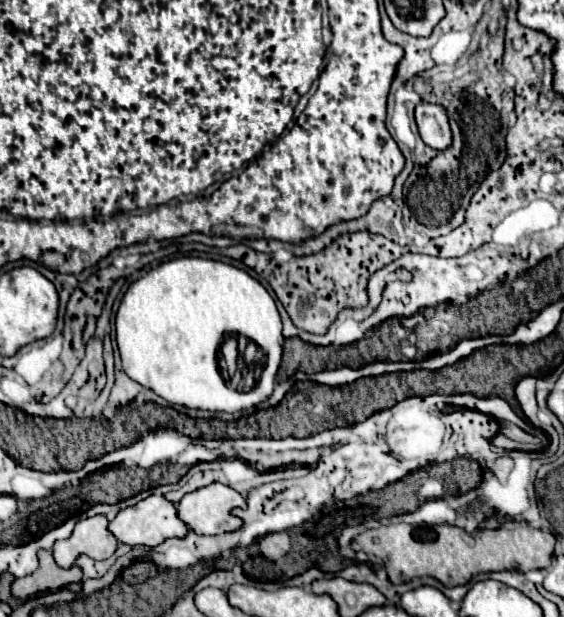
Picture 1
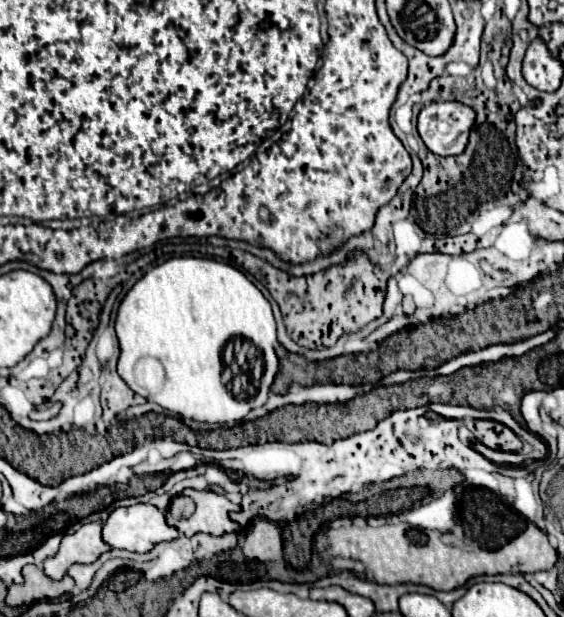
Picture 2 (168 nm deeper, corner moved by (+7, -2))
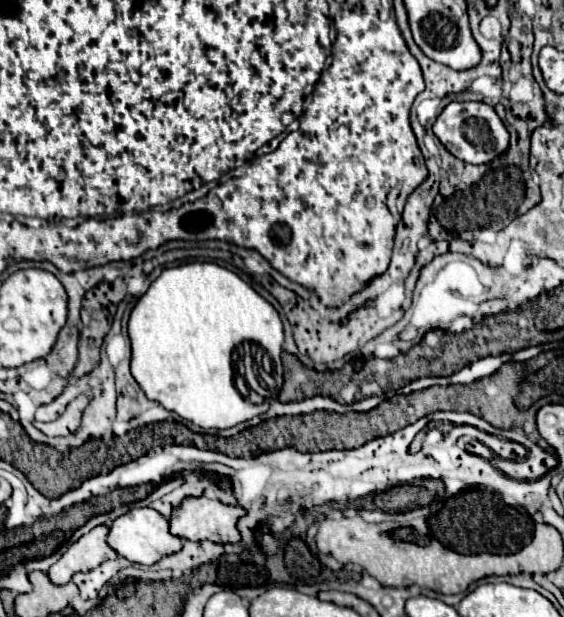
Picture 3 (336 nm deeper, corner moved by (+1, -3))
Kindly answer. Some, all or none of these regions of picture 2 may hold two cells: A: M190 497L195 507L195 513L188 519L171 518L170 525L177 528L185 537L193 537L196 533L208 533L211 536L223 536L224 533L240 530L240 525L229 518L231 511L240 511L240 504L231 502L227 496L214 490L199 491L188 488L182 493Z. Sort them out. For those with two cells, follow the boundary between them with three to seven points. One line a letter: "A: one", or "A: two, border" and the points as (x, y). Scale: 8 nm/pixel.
A: one

